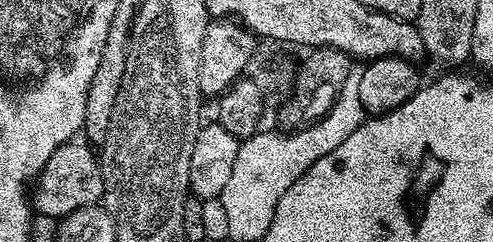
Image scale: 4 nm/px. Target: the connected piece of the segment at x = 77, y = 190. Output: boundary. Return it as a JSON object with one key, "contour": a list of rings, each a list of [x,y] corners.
{"contour":[[[74,139],[51,155],[39,174],[41,189],[32,190],[31,205],[40,216],[60,219],[84,205],[96,205],[104,198],[103,175],[98,154],[88,144]]]}

